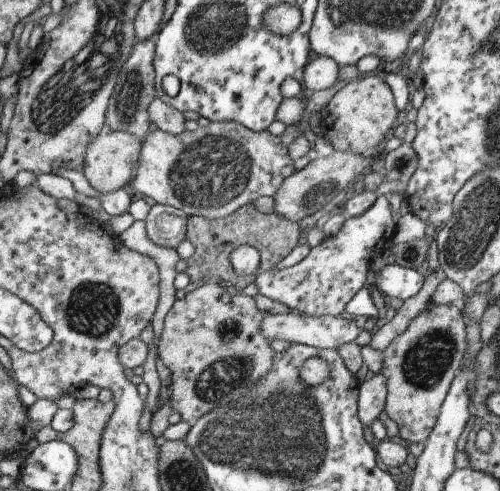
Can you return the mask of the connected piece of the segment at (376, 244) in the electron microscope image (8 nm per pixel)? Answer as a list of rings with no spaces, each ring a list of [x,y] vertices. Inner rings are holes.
[[[376,194],[376,200],[360,216],[345,218],[342,228],[333,237],[324,238],[315,248],[311,248],[309,254],[290,268],[283,270],[259,272],[258,270],[258,253],[250,245],[242,245],[235,248],[230,253],[230,264],[233,271],[240,276],[255,274],[253,284],[258,294],[269,300],[279,302],[297,313],[314,315],[314,316],[338,316],[344,312],[344,307],[353,298],[353,296],[367,282],[370,263],[380,250],[385,250],[392,245],[391,238],[396,228],[395,217],[391,215],[388,202],[389,198],[385,195]]]

